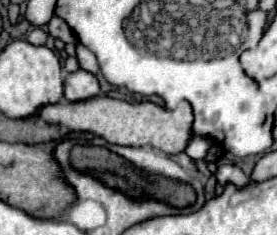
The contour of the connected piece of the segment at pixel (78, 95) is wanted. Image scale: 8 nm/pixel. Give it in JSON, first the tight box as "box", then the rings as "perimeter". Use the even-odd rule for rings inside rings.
{"box":[65,69,99,101],"perimeter":[[[79,69],[77,73],[71,73],[65,79],[65,99],[67,101],[77,101],[77,99],[91,99],[93,95],[99,95],[99,83],[97,77],[93,73],[87,73],[83,69]]]}

